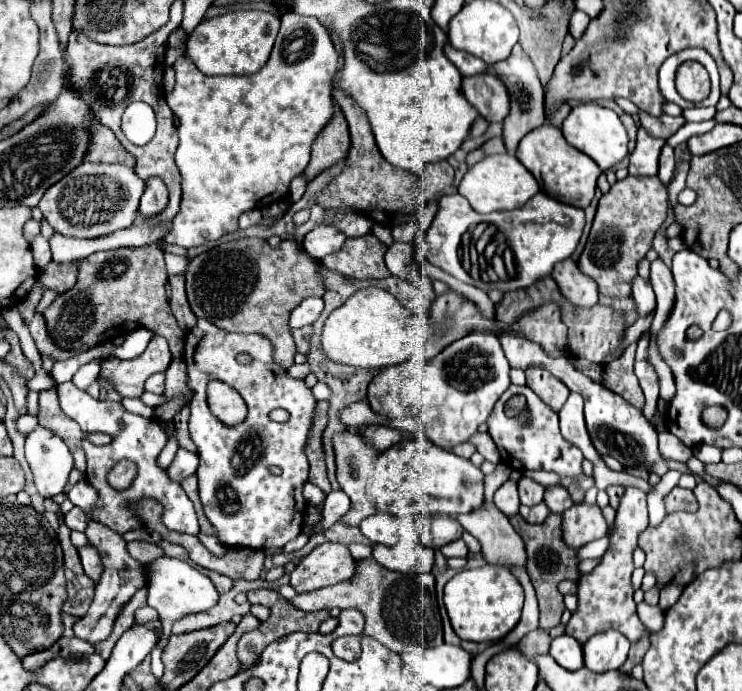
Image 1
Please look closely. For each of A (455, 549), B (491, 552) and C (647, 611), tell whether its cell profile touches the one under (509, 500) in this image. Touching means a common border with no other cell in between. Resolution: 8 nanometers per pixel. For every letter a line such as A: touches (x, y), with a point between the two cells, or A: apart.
A: apart
B: touches (500, 509)
C: apart

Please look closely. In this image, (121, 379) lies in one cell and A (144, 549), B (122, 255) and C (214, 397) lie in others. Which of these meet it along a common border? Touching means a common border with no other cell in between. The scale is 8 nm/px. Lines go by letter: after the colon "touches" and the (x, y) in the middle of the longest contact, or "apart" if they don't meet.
A: apart
B: touches (167, 341)
C: apart

